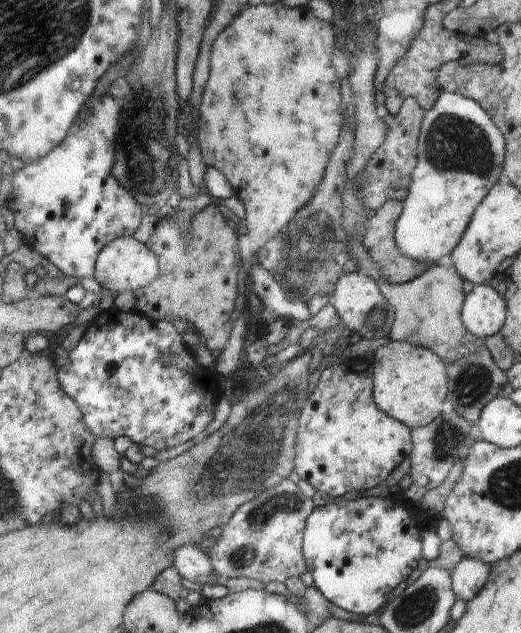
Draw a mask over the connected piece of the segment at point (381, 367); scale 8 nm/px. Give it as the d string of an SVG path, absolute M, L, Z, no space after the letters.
M388 341L378 347L378 355L372 361L373 398L390 412L390 417L414 429L424 427L438 419L442 402L446 400L446 368L442 360L426 347L402 341Z

